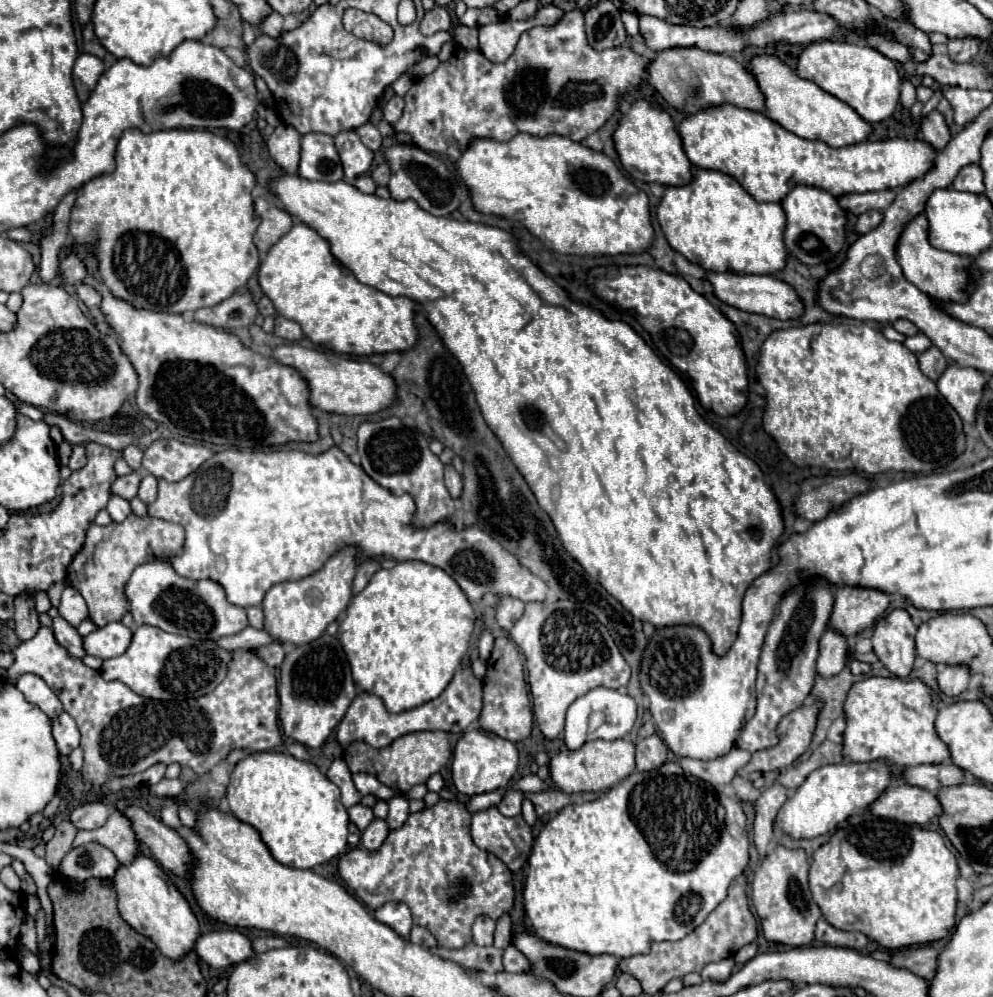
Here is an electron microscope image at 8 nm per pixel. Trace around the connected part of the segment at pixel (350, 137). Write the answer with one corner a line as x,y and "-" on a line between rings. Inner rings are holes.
342,131
334,137
336,149
340,153
340,161
344,167
346,181
354,181
356,177
364,175
372,167
374,153
358,139
356,131

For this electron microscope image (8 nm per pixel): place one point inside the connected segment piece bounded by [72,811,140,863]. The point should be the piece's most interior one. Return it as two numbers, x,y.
118,835

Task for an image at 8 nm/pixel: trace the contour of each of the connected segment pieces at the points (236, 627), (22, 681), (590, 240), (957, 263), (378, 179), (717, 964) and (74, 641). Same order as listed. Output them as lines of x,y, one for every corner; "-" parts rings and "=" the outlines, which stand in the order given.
150,561
138,565
126,583
126,599
136,625
152,625
166,633
186,635
190,639
218,639
222,635
236,635
248,627
248,617
242,607
226,601
224,589
210,581
192,581
180,577
168,563
=
26,673
18,679
16,687
22,691
26,701
38,705
50,719
54,719
62,711
62,703
56,693
46,685
46,681
34,673
=
520,133
506,143
476,139
462,153
456,165
472,193
472,203
478,211
520,221
532,235
542,239
558,253
580,257
644,253
654,243
648,195
634,187
610,157
580,143
572,143
566,137
552,135
540,139
528,133
=
918,215
904,227
896,251
896,259
902,267
904,277
932,299
966,299
966,295
962,295
962,283
966,283
966,263
970,263
970,257
936,249
930,243
928,233
926,215
=
382,163
382,165
378,165
374,171
372,171
372,179
374,179
374,183
376,185
388,185
388,179
390,179
390,169
388,169
388,165
386,163
=
722,959
722,961
714,961
714,963
708,963
704,969
702,969
702,979
714,979
714,981
724,981
734,969
734,959
=
52,607
48,613
50,613
52,621
54,621
52,629
54,629
54,637
56,637
56,641
58,641
62,647
66,647
70,655
80,657
80,659
86,657
88,653
86,653
86,649
82,647
82,639
84,639
84,637
78,635
76,627
72,627
70,623
66,623
66,619
62,619
54,607

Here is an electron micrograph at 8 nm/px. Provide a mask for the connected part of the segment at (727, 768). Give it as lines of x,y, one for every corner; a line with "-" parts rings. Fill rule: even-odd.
730,751
718,759
712,761
700,761
700,759
690,759
690,757
682,757
680,759
680,767
684,771
690,771
694,777
718,787
718,785
728,785
734,775
736,769
744,767
750,761
750,753
748,751
-
738,765
738,767
736,767

